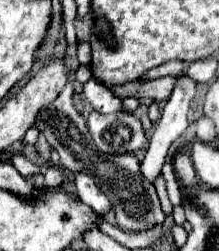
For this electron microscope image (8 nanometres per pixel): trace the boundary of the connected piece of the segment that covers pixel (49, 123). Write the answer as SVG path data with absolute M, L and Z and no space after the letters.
M69 79L65 89L61 91L61 95L49 107L39 111L39 115L35 119L35 127L47 137L49 145L55 147L57 153L61 155L61 165L73 173L81 171L95 179L99 189L111 199L117 227L121 227L123 231L137 233L137 231L147 231L155 225L163 225L165 213L161 209L157 191L155 191L153 183L149 183L145 179L145 175L139 171L139 159L131 153L107 155L107 153L97 151L97 145L87 131L85 119L71 103L71 95L73 95L73 81Z

